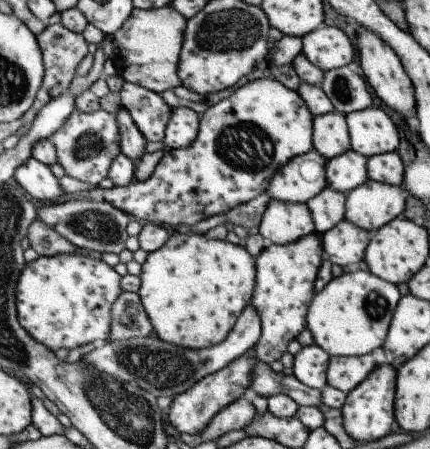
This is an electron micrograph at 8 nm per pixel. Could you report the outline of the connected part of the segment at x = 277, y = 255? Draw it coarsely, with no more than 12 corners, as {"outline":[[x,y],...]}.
{"outline":[[316,233],[254,259],[254,345],[269,365],[306,328]]}

